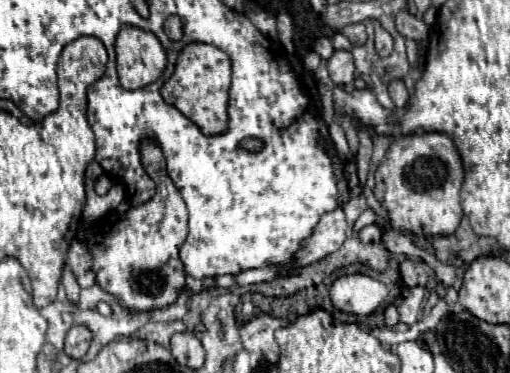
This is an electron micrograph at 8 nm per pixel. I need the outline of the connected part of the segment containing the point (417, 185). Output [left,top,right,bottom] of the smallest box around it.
[375,132,463,236]

